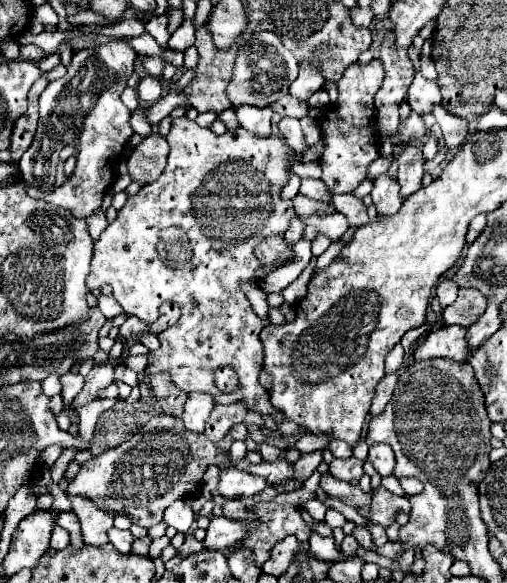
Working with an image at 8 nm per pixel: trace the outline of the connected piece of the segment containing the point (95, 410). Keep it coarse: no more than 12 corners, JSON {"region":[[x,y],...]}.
{"region":[[96,400],[78,408],[80,438],[86,444],[94,434],[100,412],[112,408],[116,400]]}

